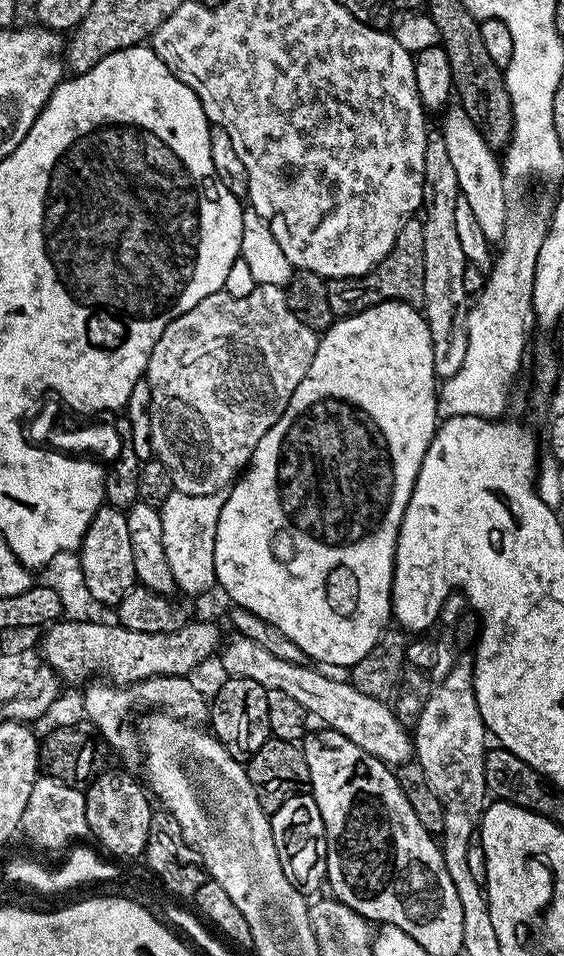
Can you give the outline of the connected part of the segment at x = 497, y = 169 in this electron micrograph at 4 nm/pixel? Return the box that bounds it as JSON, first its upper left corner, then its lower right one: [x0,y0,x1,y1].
[442,106,506,242]

